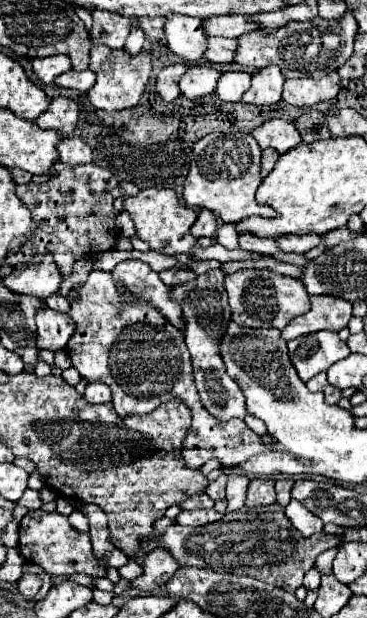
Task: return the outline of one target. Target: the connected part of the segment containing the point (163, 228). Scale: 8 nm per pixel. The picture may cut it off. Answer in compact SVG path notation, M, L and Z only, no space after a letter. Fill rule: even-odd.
M143 189L139 191L135 197L125 197L123 209L131 215L135 227L137 227L137 235L139 239L147 241L149 247L157 253L163 255L179 255L185 253L189 255L193 261L205 261L205 259L217 259L221 263L225 261L245 261L245 259L261 259L261 255L253 255L249 251L243 249L203 249L197 243L197 237L193 237L189 233L189 229L193 227L195 219L197 219L197 211L187 207L173 189Z

